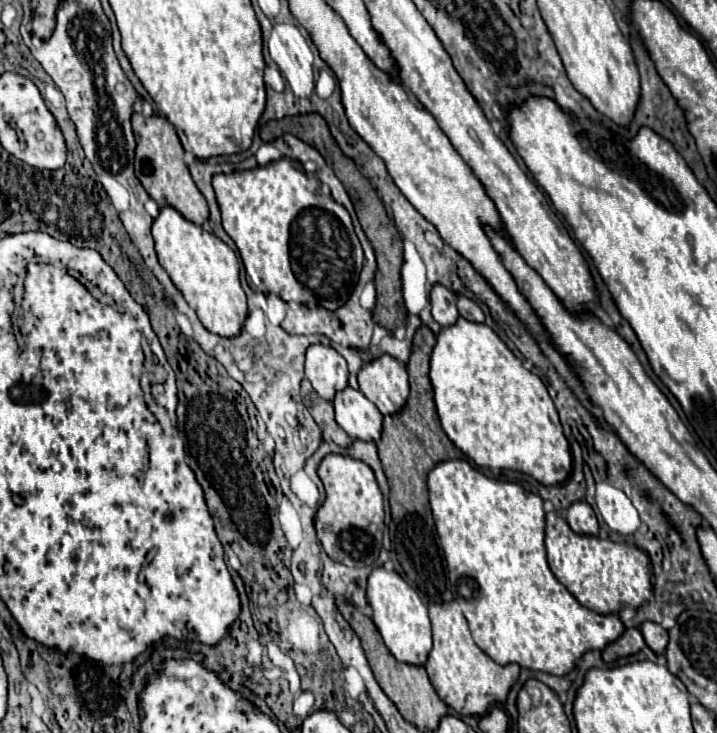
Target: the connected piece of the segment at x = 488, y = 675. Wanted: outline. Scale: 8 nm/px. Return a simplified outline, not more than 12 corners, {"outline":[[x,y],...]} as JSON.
{"outline":[[456,600],[430,604],[424,668],[458,714],[506,700],[518,664],[474,644]]}

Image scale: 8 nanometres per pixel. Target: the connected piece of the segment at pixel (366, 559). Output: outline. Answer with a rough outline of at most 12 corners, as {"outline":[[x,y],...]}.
{"outline":[[348,454],[318,466],[324,552],[370,566],[384,506],[374,472]]}

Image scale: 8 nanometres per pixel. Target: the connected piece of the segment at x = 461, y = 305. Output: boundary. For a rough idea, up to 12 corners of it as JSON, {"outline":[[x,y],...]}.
{"outline":[[458,296],[458,312],[466,320],[484,322],[480,306]]}

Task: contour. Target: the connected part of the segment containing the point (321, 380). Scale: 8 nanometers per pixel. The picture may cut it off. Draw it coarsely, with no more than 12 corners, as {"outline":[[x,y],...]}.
{"outline":[[308,346],[304,372],[328,402],[348,386],[346,360],[332,346]]}

